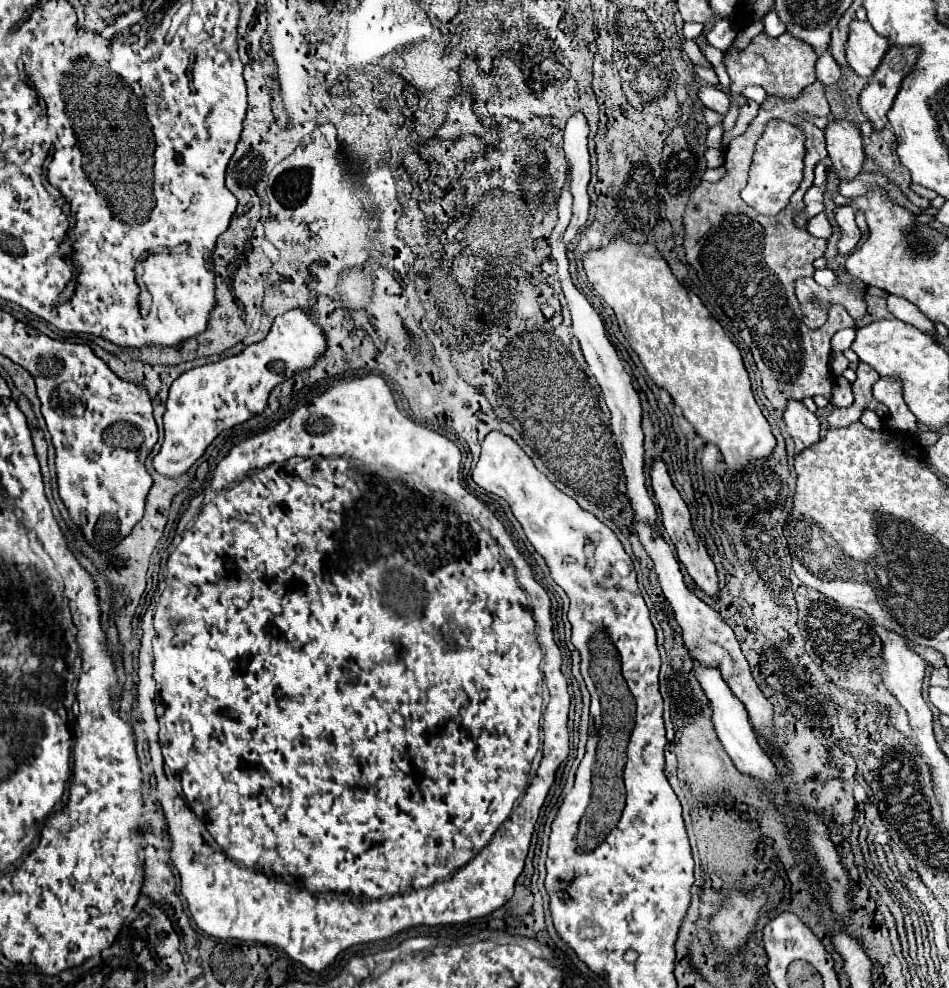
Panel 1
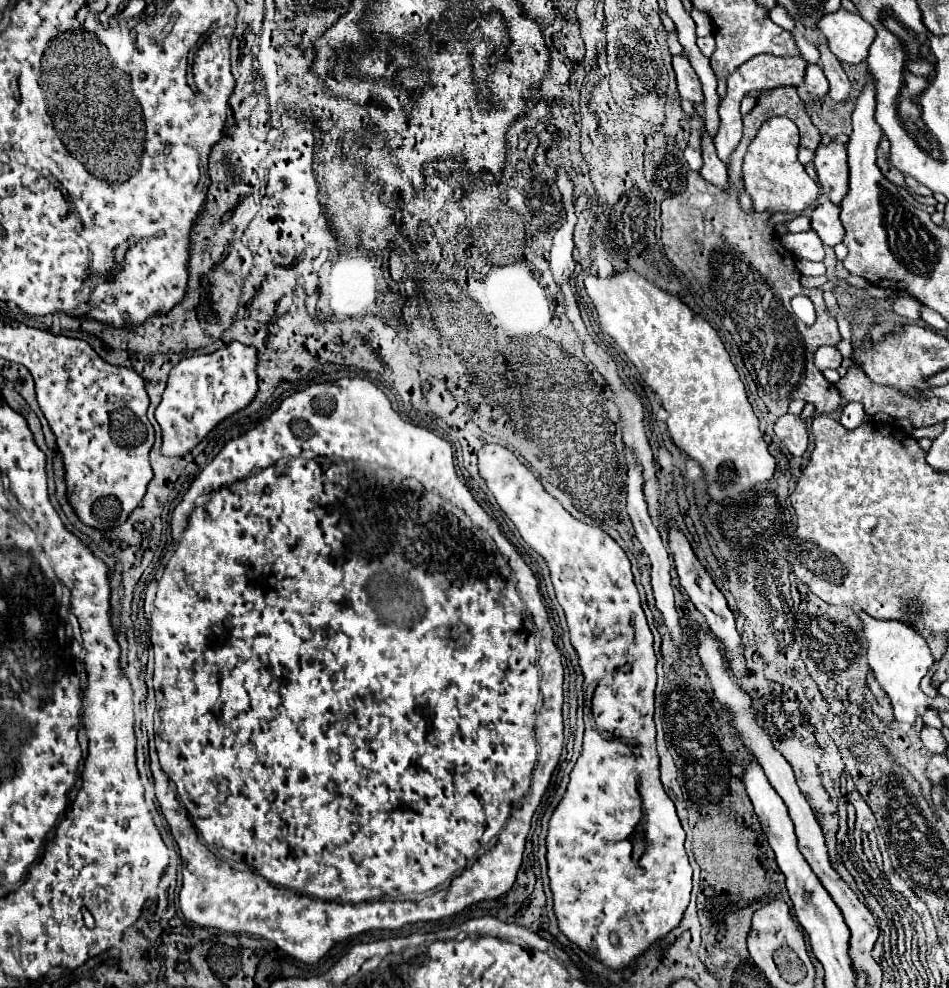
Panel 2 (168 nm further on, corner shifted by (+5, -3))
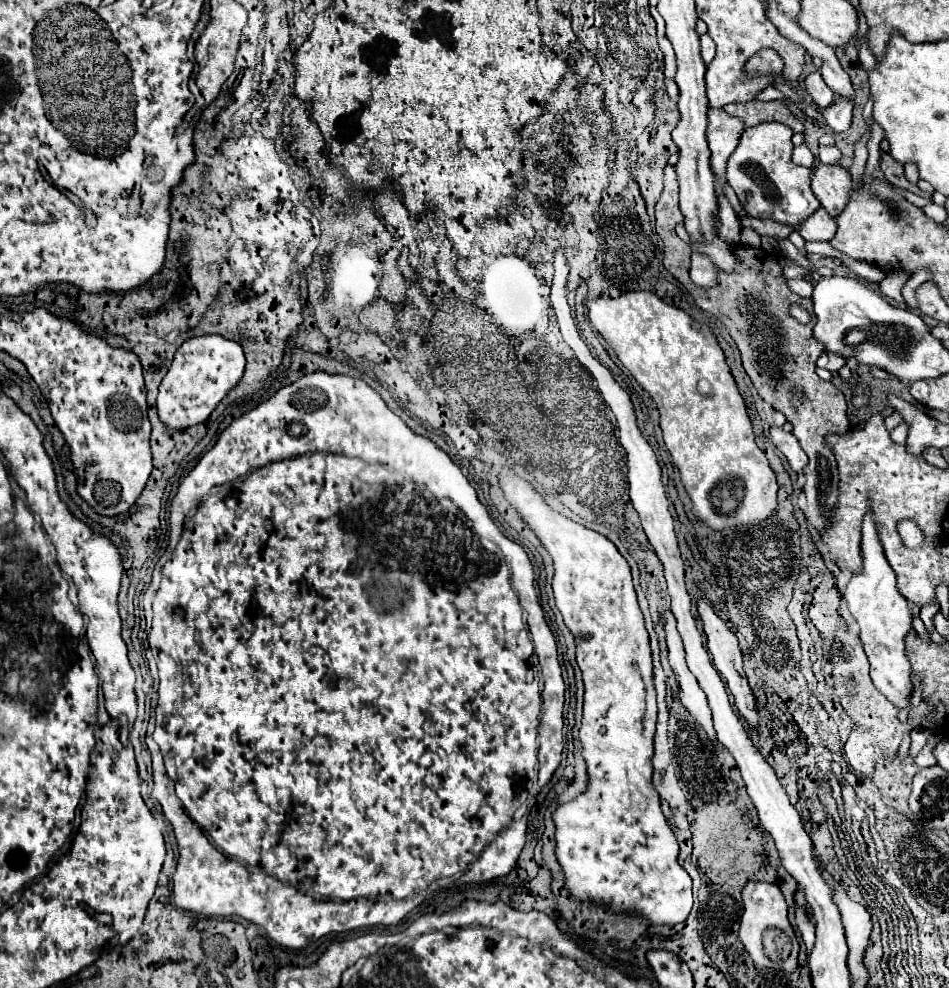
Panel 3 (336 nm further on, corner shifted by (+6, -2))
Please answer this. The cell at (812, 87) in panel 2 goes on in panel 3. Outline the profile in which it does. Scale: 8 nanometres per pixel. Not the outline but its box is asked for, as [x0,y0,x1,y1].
[804,72,836,108]

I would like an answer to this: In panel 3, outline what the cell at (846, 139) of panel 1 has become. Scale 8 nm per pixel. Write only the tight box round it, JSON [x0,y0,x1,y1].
[812,164,852,216]

